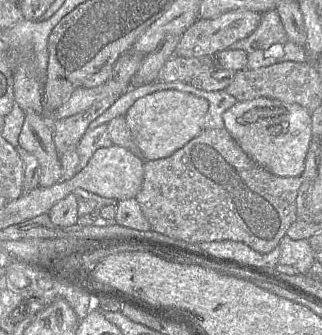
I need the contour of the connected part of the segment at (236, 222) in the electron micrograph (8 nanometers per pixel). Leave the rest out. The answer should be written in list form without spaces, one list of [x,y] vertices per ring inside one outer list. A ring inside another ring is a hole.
[[[203,129],[185,146],[167,158],[144,161],[142,188],[135,199],[151,230],[190,244],[232,240],[265,254],[276,248],[296,221],[296,197],[301,176],[276,176],[255,163],[223,129]]]

